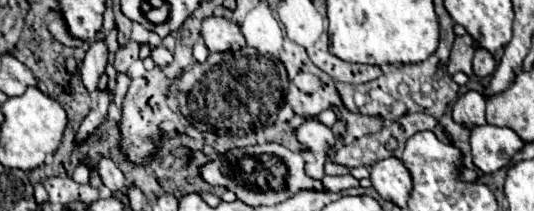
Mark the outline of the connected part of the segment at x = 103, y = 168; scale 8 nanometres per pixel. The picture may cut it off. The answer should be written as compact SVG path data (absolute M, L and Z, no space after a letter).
M102 158L96 170L98 170L98 174L100 174L104 186L108 186L112 192L120 192L120 190L126 186L126 178L124 178L124 174L116 168L116 164L114 164L112 160Z

